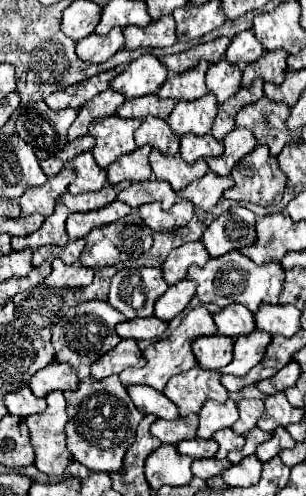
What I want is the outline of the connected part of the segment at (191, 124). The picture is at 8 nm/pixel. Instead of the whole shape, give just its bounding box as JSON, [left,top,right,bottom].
[167,93,217,135]

